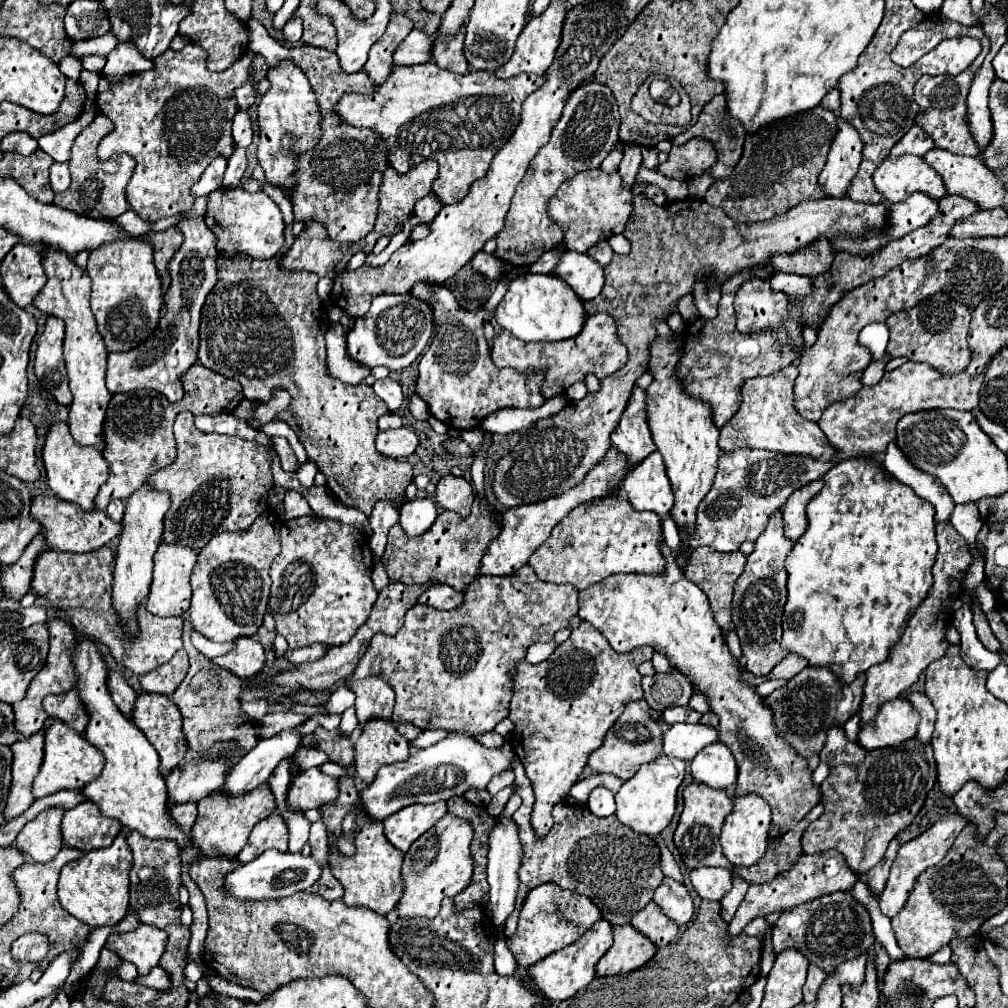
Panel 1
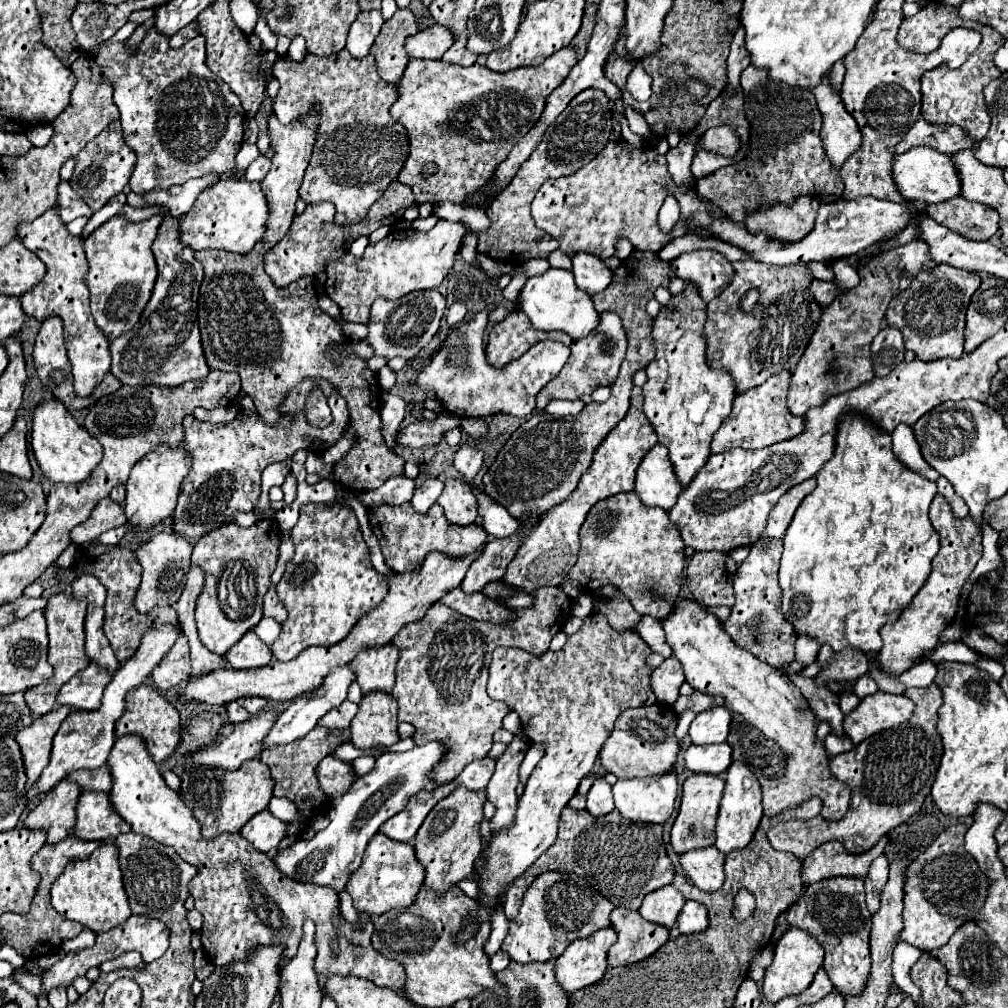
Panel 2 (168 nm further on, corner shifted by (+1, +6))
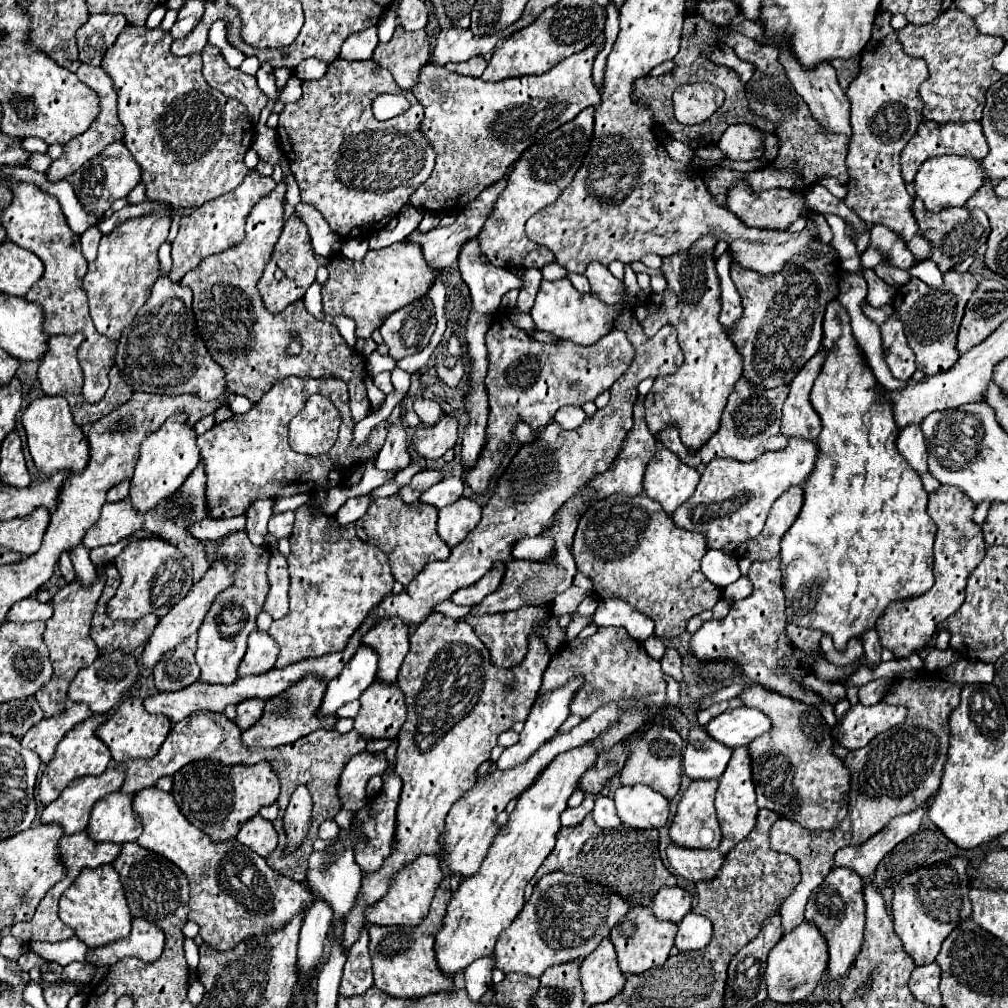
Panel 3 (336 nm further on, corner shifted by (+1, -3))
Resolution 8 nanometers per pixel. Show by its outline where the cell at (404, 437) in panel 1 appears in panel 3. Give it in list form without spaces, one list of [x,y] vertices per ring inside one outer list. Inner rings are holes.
[[[445,415],[433,427],[417,427],[413,433],[413,447],[423,459],[439,459],[457,445],[457,421]]]

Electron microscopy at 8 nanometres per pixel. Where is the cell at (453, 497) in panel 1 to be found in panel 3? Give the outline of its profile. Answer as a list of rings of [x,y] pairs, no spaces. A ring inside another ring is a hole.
[[[463,497],[461,501],[457,501],[457,505],[439,509],[437,533],[449,547],[455,547],[467,537],[467,533],[479,523],[479,519],[481,507],[473,499]]]

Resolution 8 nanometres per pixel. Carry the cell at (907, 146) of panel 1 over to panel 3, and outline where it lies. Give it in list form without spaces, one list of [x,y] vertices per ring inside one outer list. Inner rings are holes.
[[[921,121],[917,133],[911,137],[911,141],[905,145],[905,149],[901,153],[901,171],[903,171],[905,185],[913,183],[919,167],[927,159],[939,157],[939,155],[951,155],[951,153],[953,155],[969,155],[969,157],[981,161],[989,153],[989,147],[987,147],[981,123],[979,121],[963,121],[963,123],[949,121],[945,125],[939,125],[935,121]]]

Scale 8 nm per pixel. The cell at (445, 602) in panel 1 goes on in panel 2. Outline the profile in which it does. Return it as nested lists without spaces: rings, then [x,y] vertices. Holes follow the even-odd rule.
[[[453,588],[439,602],[445,604],[445,606],[449,606],[449,608],[453,608],[455,612],[465,614],[465,616],[475,618],[475,620],[505,622],[507,618],[513,618],[511,612],[505,606],[501,606],[499,602],[487,598],[481,592],[465,594],[461,588]]]

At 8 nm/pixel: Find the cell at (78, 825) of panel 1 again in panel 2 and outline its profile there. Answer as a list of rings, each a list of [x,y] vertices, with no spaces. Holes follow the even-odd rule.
[[[83,792],[77,800],[77,822],[73,828],[73,836],[81,840],[115,840],[119,834],[129,832],[129,824],[113,810],[109,804],[109,796],[103,792]]]

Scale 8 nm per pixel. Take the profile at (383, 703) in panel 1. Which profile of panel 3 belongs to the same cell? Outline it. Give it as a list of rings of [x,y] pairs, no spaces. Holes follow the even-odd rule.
[[[385,617],[371,625],[363,643],[379,653],[379,681],[395,681],[401,661],[409,651],[409,627],[399,617]]]

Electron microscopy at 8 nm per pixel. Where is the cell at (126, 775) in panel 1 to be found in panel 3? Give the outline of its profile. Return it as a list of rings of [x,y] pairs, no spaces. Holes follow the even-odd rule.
[[[145,787],[135,795],[133,807],[137,807],[137,815],[143,821],[143,833],[137,843],[153,853],[165,855],[187,875],[191,885],[189,921],[199,925],[199,935],[207,945],[227,951],[245,937],[277,931],[295,915],[303,913],[315,899],[309,889],[273,871],[263,857],[237,839],[213,843],[207,833],[201,833],[179,813],[171,793]]]

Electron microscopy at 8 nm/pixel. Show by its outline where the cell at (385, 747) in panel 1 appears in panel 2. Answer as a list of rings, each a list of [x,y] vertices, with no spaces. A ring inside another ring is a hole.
[[[385,692],[363,696],[349,728],[355,748],[391,748],[401,740],[397,734],[397,702]]]

